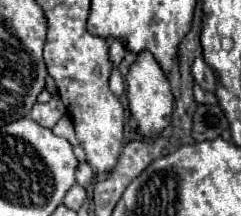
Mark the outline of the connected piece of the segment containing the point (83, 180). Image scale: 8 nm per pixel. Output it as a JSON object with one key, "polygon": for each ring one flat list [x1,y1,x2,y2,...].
{"polygon":[[80,163,80,165,78,165,78,171,76,171,76,181,78,181,78,185,82,185,84,189,88,189,90,183,92,183,92,177,94,177,94,173,92,173,90,165,88,165,88,163]]}

